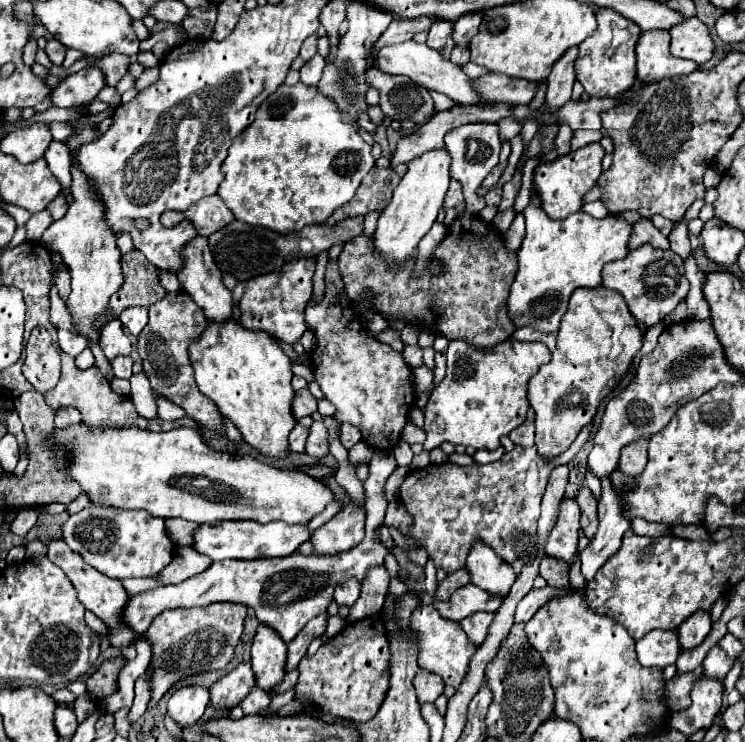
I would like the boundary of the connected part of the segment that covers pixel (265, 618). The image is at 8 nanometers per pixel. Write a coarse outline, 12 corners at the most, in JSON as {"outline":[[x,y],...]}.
{"outline":[[373,452],[361,544],[333,556],[221,560],[137,594],[137,634],[169,608],[239,602],[289,644],[347,576],[387,554],[393,452]]}

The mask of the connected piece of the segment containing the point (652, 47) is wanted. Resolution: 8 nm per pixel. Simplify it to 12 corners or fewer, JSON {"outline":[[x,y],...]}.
{"outline":[[643,32],[637,80],[659,82],[699,66],[669,52],[669,32]]}

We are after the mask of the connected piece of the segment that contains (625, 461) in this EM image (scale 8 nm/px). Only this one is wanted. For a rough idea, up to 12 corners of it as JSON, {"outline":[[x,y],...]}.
{"outline":[[649,438],[621,450],[619,470],[637,476],[647,464]]}

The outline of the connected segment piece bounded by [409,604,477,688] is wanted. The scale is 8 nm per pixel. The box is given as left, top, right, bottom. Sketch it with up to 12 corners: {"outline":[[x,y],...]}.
{"outline":[[433,606],[413,610],[417,664],[459,688],[477,648]]}

